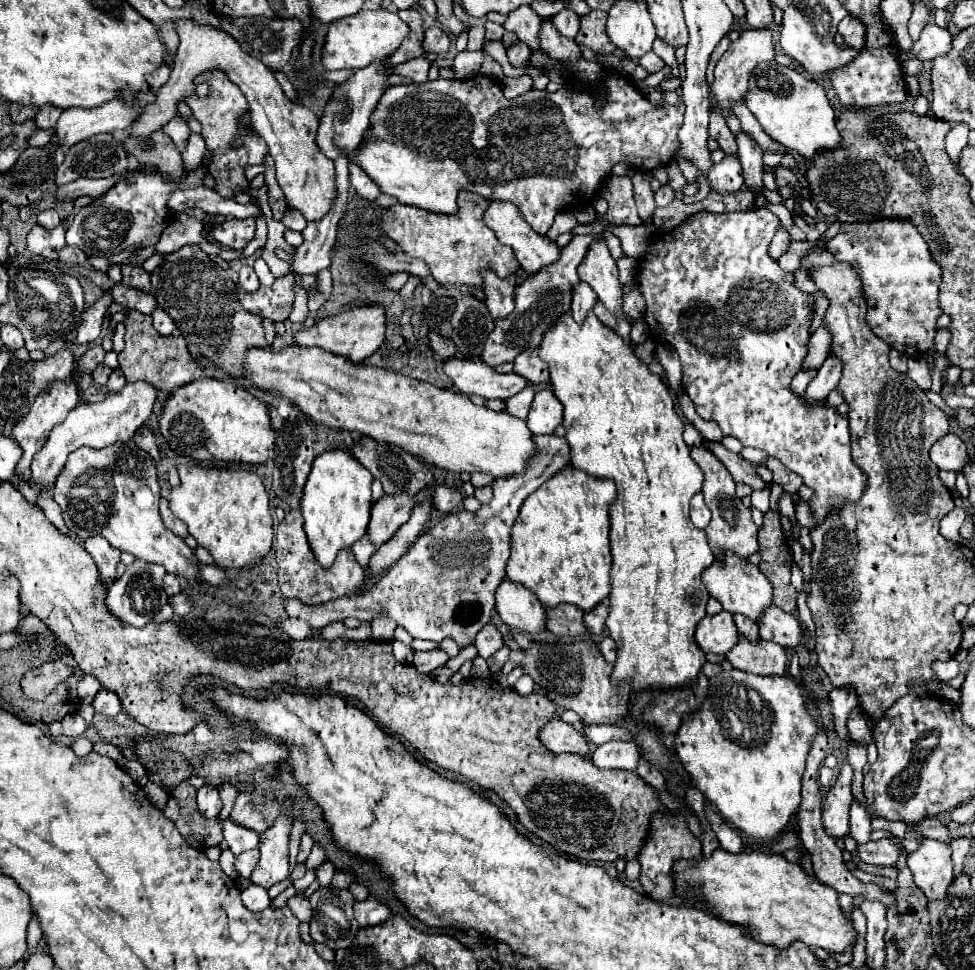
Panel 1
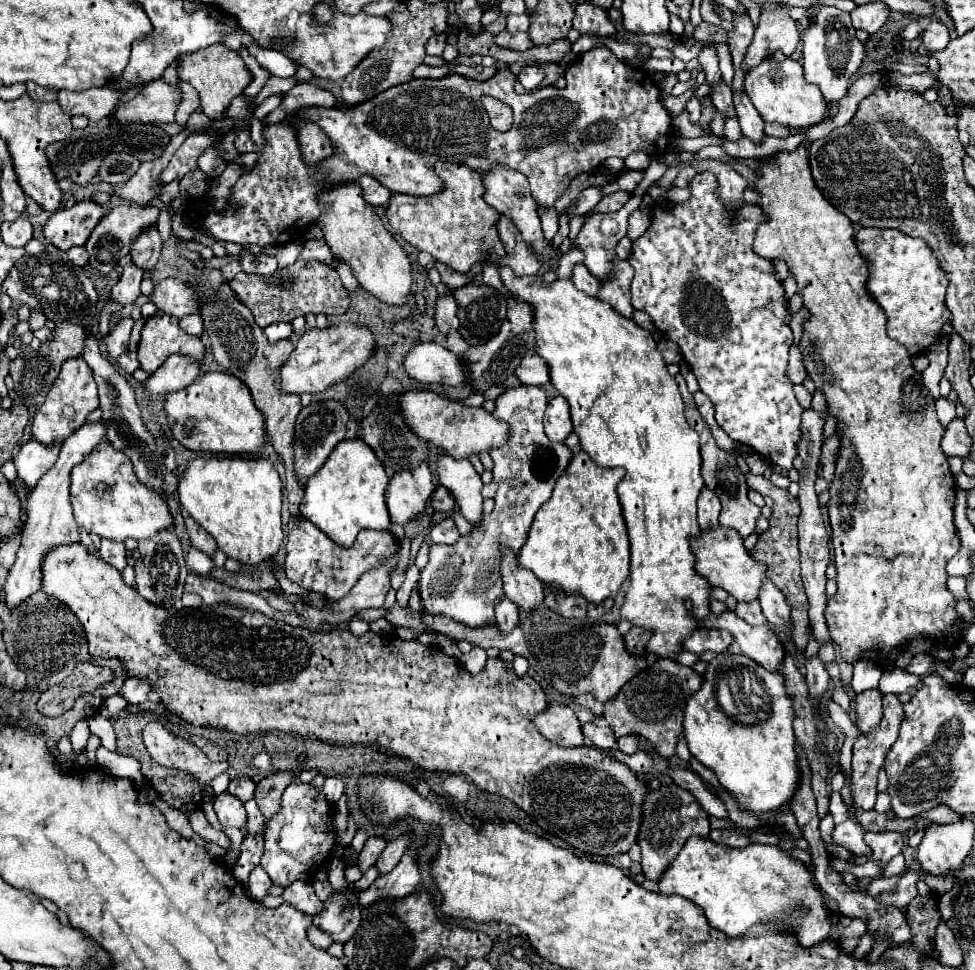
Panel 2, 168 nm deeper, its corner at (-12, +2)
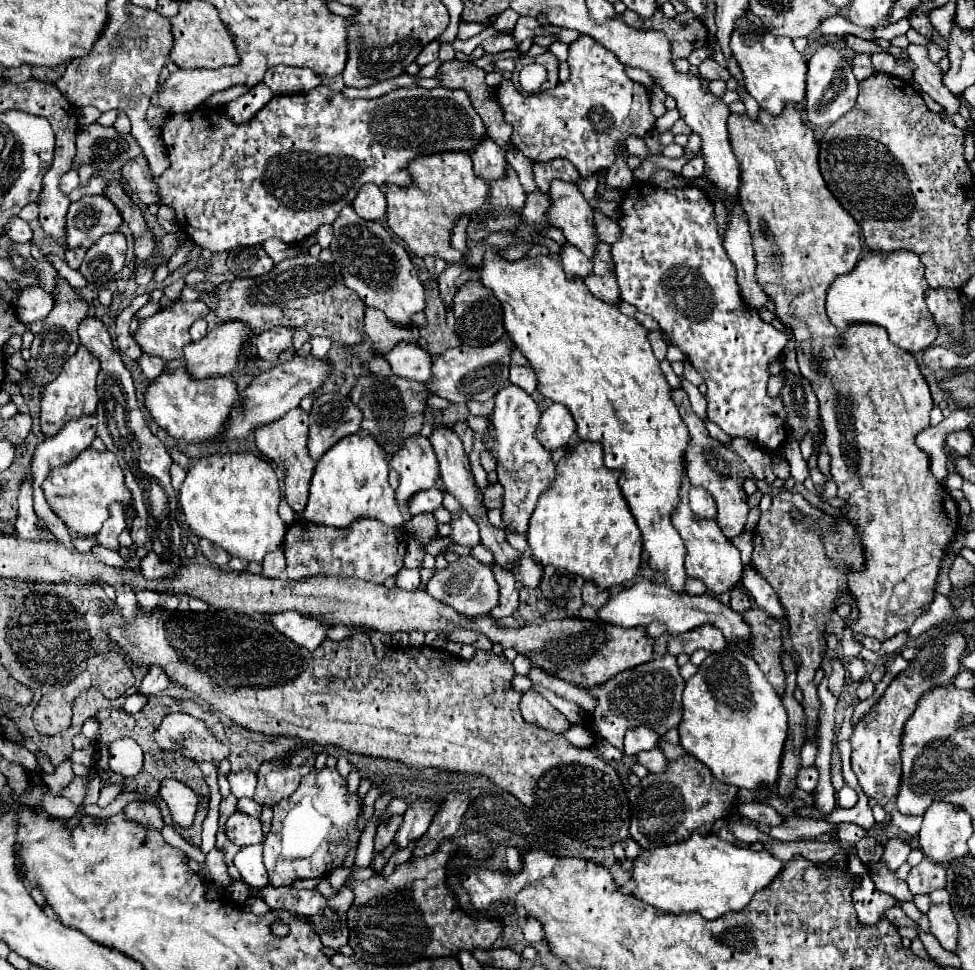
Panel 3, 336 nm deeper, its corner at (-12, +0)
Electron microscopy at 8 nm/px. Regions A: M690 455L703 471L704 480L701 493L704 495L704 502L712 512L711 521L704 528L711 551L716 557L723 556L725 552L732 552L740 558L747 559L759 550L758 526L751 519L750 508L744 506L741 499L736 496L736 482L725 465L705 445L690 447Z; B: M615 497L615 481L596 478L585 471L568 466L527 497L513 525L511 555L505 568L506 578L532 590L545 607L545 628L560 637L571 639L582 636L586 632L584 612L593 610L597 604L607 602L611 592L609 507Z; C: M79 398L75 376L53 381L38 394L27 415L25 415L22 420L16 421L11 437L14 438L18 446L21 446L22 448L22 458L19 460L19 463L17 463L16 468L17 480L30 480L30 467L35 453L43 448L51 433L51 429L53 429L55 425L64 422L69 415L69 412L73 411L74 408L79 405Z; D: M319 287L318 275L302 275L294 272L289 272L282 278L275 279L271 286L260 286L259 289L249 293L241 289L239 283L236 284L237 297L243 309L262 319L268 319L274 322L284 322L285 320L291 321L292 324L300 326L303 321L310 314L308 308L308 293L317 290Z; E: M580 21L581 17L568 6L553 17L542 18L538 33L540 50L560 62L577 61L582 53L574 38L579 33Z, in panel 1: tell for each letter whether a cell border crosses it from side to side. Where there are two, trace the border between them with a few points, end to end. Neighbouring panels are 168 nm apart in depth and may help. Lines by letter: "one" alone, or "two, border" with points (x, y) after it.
A: one
B: two, border (545, 607), (565, 603), (574, 605), (583, 613)
C: one
D: two, border (307, 293), (298, 285), (294, 288), (294, 299), (288, 318)
E: two, border (552, 17), (551, 20), (556, 29), (562, 35), (573, 39)

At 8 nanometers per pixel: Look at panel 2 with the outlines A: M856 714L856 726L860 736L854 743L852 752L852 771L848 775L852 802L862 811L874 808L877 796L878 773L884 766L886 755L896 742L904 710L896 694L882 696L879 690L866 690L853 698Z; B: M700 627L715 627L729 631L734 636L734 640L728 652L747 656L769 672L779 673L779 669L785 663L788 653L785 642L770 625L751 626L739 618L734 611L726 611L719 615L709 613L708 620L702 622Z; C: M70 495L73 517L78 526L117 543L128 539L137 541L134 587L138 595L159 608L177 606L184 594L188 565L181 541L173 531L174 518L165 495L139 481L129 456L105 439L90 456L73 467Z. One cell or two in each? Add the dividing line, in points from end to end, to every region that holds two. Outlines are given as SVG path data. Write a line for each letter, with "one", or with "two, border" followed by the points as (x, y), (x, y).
A: two, border (882, 696), (882, 717), (875, 727), (861, 735)
B: one
C: two, border (172, 530), (161, 531), (151, 538), (141, 539), (137, 542)

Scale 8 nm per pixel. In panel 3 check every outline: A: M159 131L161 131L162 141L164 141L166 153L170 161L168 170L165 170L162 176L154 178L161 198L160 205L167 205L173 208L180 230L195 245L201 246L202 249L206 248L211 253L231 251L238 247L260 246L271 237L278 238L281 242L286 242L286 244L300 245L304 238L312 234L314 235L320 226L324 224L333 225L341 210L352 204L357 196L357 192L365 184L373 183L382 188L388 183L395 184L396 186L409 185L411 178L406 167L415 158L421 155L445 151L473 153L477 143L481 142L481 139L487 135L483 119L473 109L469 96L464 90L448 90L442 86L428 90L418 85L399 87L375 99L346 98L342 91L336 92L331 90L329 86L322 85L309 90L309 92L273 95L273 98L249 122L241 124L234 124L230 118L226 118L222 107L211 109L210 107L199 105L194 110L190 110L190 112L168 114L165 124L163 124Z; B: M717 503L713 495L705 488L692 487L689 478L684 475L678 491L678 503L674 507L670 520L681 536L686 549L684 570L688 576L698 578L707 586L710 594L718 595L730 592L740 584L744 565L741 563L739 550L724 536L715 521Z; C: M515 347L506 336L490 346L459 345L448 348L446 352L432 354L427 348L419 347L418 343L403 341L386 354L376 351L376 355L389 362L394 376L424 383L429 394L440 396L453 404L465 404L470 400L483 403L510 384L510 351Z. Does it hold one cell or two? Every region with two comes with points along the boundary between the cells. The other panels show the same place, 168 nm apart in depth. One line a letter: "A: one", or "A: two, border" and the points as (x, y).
A: one
B: two, border (691, 486), (688, 491), (690, 509), (701, 517), (714, 519)
C: two, border (433, 354), (430, 366), (431, 376), (423, 382)

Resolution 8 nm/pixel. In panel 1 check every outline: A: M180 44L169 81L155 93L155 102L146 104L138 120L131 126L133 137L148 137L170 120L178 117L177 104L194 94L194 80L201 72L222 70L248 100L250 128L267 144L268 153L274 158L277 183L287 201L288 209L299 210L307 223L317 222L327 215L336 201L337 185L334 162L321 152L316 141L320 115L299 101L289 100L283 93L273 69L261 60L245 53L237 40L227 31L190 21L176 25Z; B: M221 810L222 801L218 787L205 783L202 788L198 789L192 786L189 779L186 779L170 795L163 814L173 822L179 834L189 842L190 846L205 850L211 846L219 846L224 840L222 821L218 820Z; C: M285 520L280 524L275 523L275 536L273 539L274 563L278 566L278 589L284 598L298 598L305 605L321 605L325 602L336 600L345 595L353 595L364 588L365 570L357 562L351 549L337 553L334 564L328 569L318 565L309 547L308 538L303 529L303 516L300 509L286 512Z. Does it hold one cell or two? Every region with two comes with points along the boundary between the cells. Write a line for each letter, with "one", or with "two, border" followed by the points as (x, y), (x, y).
A: one
B: two, border (198, 789), (195, 797), (198, 810), (205, 817), (217, 819)
C: one

